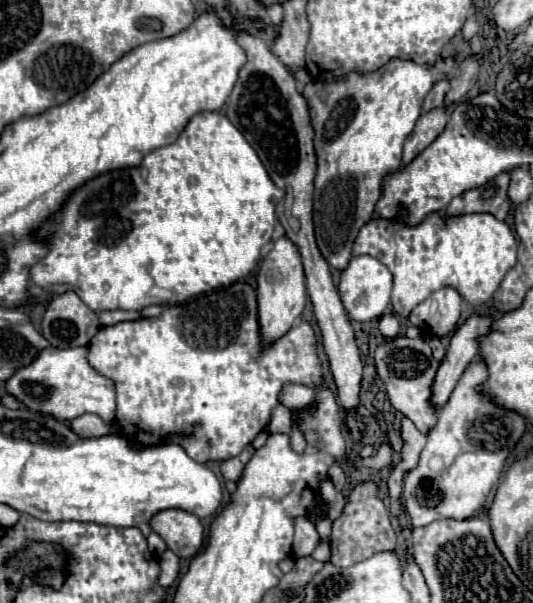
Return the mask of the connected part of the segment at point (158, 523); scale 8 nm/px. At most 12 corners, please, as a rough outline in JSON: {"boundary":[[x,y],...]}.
{"boundary":[[166,509],[150,525],[178,557],[204,549],[204,525]]}

